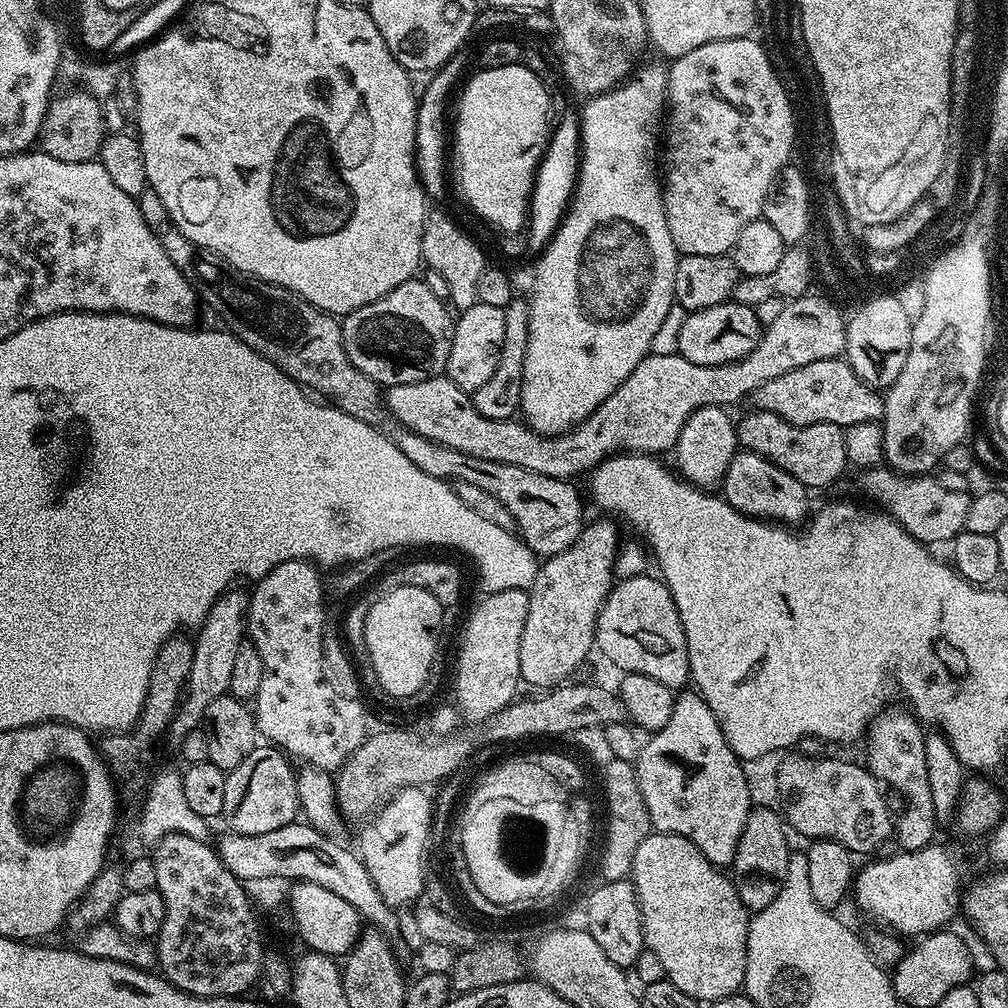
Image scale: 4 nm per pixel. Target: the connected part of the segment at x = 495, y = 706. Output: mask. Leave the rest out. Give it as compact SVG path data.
M507 588L488 592L485 600L473 610L464 624L464 637L460 640L460 653L456 656L456 699L459 715L465 720L491 721L492 715L502 711L517 699L516 687L521 687L520 647L522 630L526 630L526 614L530 610L528 593L523 588Z

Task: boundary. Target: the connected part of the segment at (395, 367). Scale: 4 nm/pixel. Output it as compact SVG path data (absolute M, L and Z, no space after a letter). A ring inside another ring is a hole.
M423 279L408 280L382 298L348 313L342 327L350 362L381 386L422 382L447 369L454 316L449 305L436 297Z

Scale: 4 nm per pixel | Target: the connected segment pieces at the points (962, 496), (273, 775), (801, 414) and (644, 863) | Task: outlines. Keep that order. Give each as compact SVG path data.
M877 466L867 469L863 473L864 492L872 500L877 500L879 507L887 512L889 516L895 516L897 521L903 525L913 538L919 540L925 546L932 544L947 545L958 535L959 532L965 531L964 523L966 514L972 505L969 493L955 492L946 490L946 487L939 484L936 478L928 474L901 474L887 466Z
M257 746L238 766L234 766L226 778L226 802L222 820L228 823L227 827L243 836L257 836L270 834L270 830L278 830L278 826L286 826L297 819L301 811L298 786L296 785L297 769L292 769L293 761L281 749L275 746Z
M847 359L815 360L810 366L798 366L798 370L790 370L770 382L766 382L755 393L759 407L775 416L781 416L789 424L839 424L841 428L849 428L852 424L875 424L884 418L884 397L877 389L858 378L855 370L849 366Z
M653 831L638 846L638 854L634 854L634 862L632 863L632 875L630 879L636 886L636 897L640 900L640 913L644 916L644 943L647 951L658 954L658 959L662 961L662 970L669 982L674 986L678 986L678 990L690 994L690 998L701 1002L711 1002L721 1000L727 996L737 995L744 983L744 971L746 970L747 934L750 913L747 906L742 902L742 898L738 898L738 890L736 889L735 883L729 877L727 880L720 872L723 871L717 865L711 864L700 853L696 844L691 844L685 836L681 836L675 832Z

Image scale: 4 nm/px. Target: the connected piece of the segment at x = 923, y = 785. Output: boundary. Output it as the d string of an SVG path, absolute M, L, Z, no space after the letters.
M886 710L879 711L874 717L869 730L866 734L866 741L868 740L868 760L866 759L869 771L881 783L887 787L892 786L898 790L906 800L906 806L902 814L902 818L896 824L896 839L901 843L903 851L912 851L914 849L922 849L928 843L933 841L934 828L938 826L936 815L934 814L934 806L931 801L929 778L926 773L926 750L925 750L925 731L921 723L913 713L902 710Z

